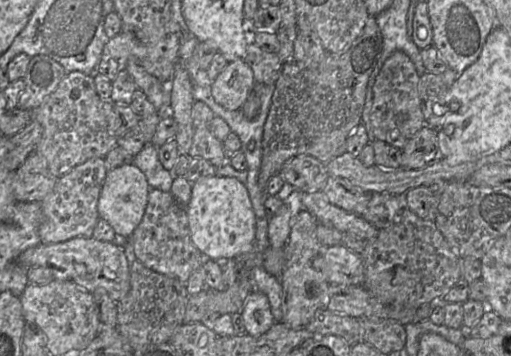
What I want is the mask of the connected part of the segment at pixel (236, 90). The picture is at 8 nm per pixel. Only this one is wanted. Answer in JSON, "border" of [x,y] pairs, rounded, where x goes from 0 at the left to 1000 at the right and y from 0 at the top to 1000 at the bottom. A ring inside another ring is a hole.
{"border":[[[476,171],[444,180],[415,233],[415,267],[436,303],[462,312],[474,303],[501,228],[491,191]]]}

